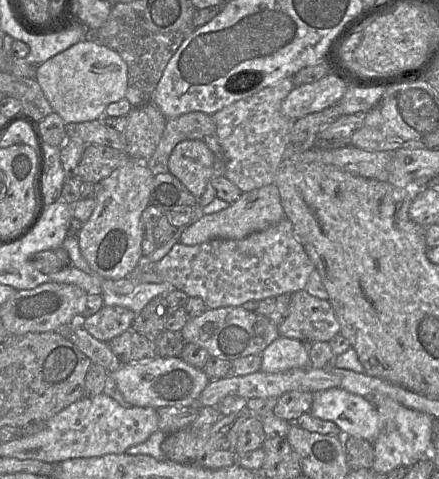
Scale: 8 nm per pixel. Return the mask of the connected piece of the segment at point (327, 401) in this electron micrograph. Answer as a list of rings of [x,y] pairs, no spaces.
[[[330,388],[313,393],[310,409],[313,416],[335,423],[340,428],[343,437],[357,437],[371,443],[375,441],[380,433],[380,418],[371,401],[341,388]]]

